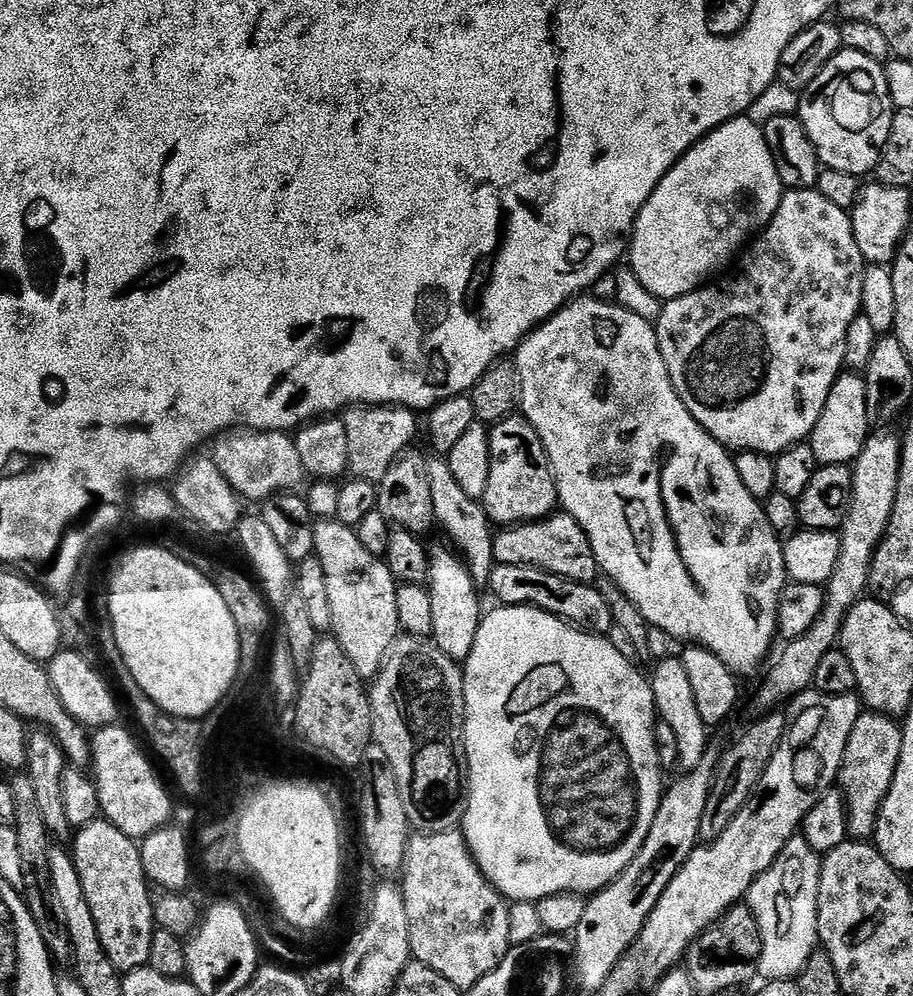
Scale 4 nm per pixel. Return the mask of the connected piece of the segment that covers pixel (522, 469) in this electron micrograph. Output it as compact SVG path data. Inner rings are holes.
M513 414L491 425L488 441L490 482L486 482L482 503L493 525L528 524L557 511L560 495L556 478L552 475L552 464L542 446L542 438L538 438L534 426L530 426L523 415Z

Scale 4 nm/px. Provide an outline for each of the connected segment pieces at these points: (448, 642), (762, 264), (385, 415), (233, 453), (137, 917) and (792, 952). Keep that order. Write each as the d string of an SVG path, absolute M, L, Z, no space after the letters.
M459 558L453 560L429 559L426 587L434 602L434 630L431 641L450 658L458 662L467 660L474 650L474 638L478 638L478 626L482 619L480 592L476 580L468 573L468 567Z
M794 188L781 195L780 205L774 218L751 241L739 264L740 269L737 270L736 276L725 275L719 282L709 283L682 298L667 301L661 307L660 319L655 321L654 327L662 350L662 358L670 370L670 382L674 382L674 390L678 398L682 398L686 410L694 414L696 421L719 444L723 444L729 450L765 452L766 455L775 457L785 452L787 448L792 448L811 437L814 426L822 414L822 406L826 406L826 398L830 398L830 386L834 386L841 372L845 371L846 334L850 330L850 322L854 322L854 318L861 315L862 278L866 262L862 258L862 250L858 250L858 242L854 242L851 215L845 209L834 206L834 202L822 198L820 192L810 188Z
M352 406L343 413L346 435L350 442L349 473L357 480L379 482L399 456L413 447L417 413L399 406Z
M233 430L216 437L211 448L210 459L218 466L218 470L222 470L222 478L226 478L236 495L245 501L265 502L279 492L299 489L299 484L305 483L304 467L298 458L298 446L289 433Z
M103 818L79 829L75 836L70 851L78 866L78 878L82 878L82 891L86 893L86 903L90 905L106 958L114 962L121 974L148 967L150 945L157 930L156 905L148 875L142 866L139 843Z
M803 835L793 836L778 858L752 884L746 903L756 915L760 927L760 963L758 972L764 980L790 980L799 977L810 954L817 951L818 886L821 857L804 841Z

